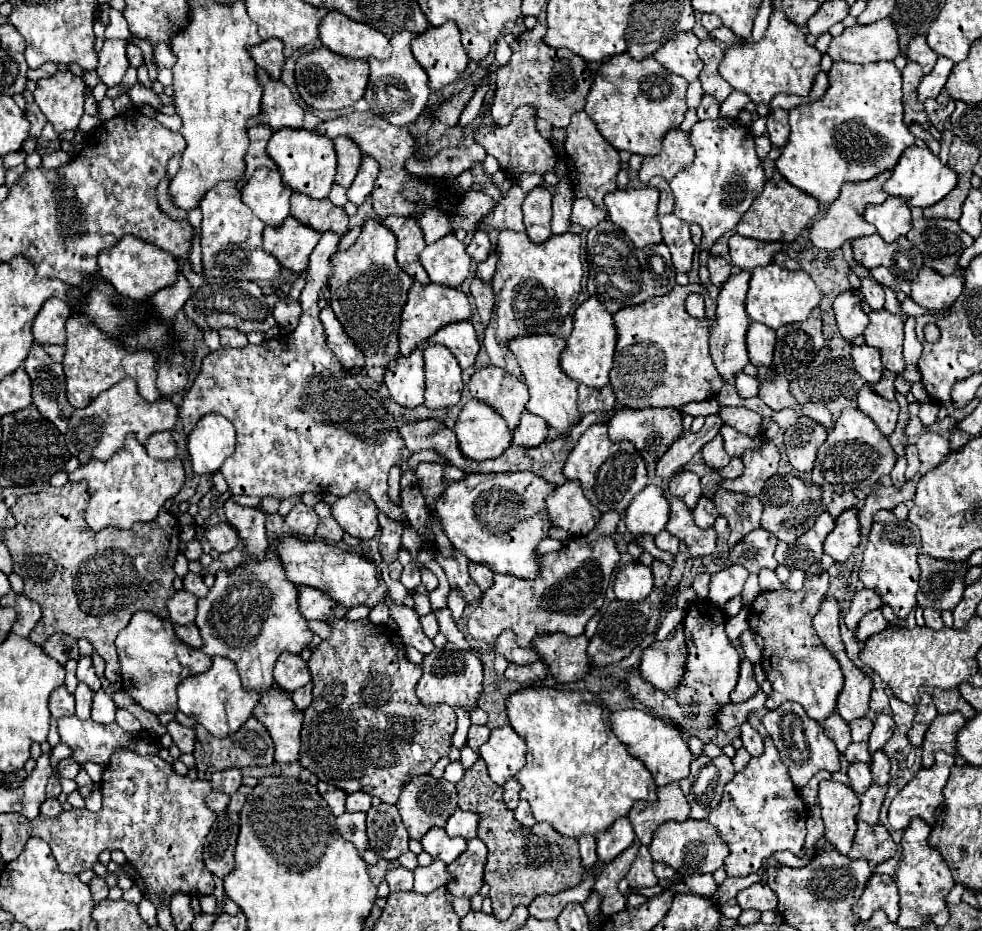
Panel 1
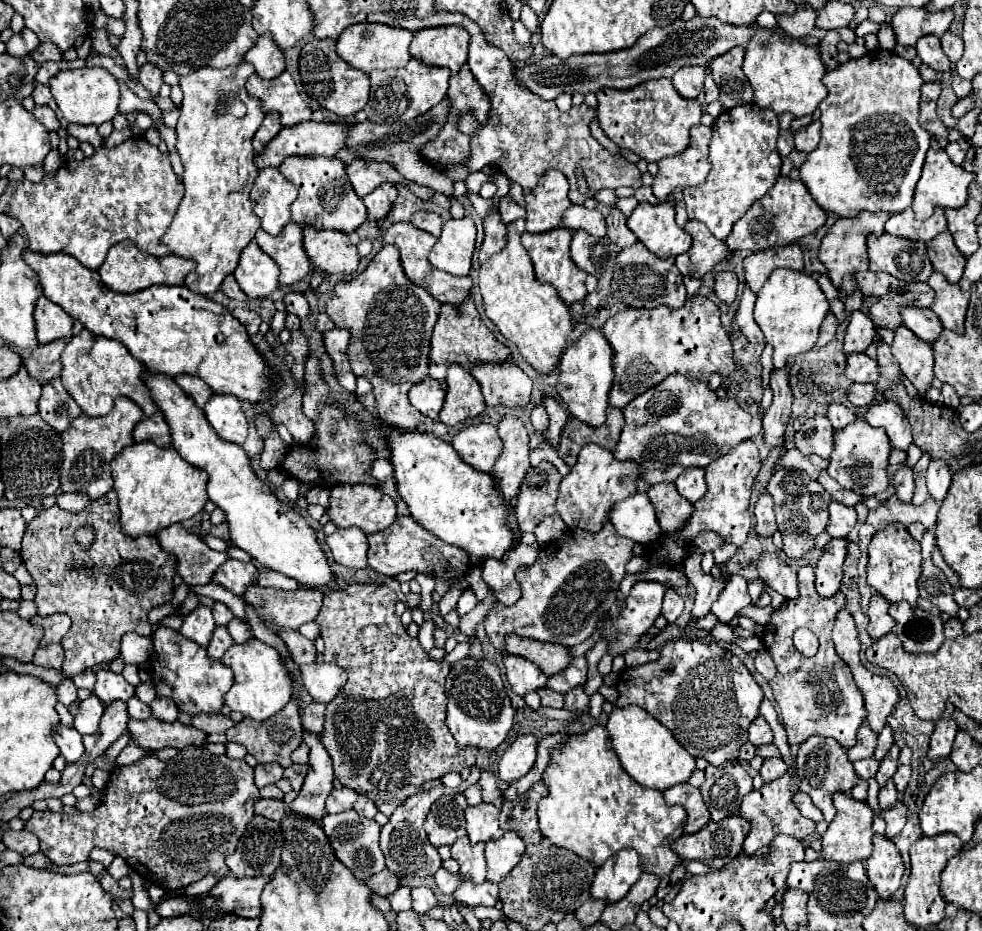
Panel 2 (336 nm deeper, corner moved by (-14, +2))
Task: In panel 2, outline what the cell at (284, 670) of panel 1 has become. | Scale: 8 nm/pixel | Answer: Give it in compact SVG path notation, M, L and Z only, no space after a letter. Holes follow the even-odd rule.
M325 662L305 664L301 666L301 674L307 692L313 696L315 702L321 704L329 704L343 690L347 682L347 672L337 664L325 664Z

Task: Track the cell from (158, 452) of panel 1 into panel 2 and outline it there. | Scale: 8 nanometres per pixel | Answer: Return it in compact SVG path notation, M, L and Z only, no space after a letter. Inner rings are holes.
M155 412L153 416L143 418L133 430L133 440L135 442L151 440L157 446L169 446L171 444L171 434L169 434L169 426L167 426L163 414Z

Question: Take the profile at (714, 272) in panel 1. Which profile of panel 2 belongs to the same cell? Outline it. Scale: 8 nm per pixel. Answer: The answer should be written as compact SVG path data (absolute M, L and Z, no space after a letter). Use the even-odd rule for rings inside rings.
M717 272L715 274L715 294L723 304L733 304L737 294L737 276L733 272Z

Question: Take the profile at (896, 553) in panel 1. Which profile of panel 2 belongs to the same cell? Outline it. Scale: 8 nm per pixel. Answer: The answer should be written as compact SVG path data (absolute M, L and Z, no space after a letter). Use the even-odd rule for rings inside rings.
M887 526L879 530L869 544L869 562L867 562L867 582L881 592L889 602L907 600L911 606L917 604L917 580L921 570L921 546L905 526Z

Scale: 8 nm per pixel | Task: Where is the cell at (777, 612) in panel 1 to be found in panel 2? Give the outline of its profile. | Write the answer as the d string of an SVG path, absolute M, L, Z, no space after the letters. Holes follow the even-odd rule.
M813 566L799 568L797 576L799 576L799 598L783 602L781 608L773 612L763 632L763 644L777 666L777 674L769 682L769 686L773 690L775 702L779 704L789 744L801 744L809 736L817 734L817 736L835 738L843 748L851 748L855 746L855 734L859 726L865 722L867 712L863 706L863 696L857 690L847 664L837 656L831 642L833 622L837 612L845 606L845 594L837 592L827 600L821 598L815 590ZM799 626L811 628L811 632L819 638L819 650L813 658L805 658L793 646L791 636Z

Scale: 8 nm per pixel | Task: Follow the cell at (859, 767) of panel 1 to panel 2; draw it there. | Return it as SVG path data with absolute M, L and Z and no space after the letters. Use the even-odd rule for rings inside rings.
M891 780L887 782L885 788L879 790L879 804L881 804L883 810L889 810L891 806L897 804L897 788L895 788L895 784Z

